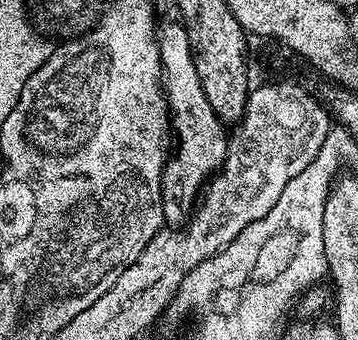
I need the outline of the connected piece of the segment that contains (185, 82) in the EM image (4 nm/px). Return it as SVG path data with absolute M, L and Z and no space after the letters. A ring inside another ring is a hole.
M177 20L170 21L163 29L161 26L156 40L162 60L166 104L172 118L172 141L178 144L175 149L173 146L162 168L162 215L167 226L178 227L194 212L204 186L222 168L226 157L228 129L216 115L204 91L186 28Z

